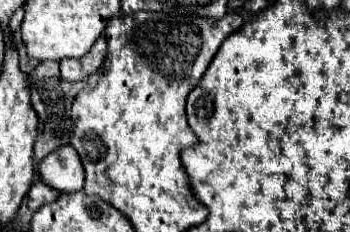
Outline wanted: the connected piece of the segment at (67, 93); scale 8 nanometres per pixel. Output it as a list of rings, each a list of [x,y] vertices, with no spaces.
[[[40,63],[30,75],[28,75],[28,87],[32,95],[32,107],[38,113],[38,137],[34,143],[34,161],[42,161],[48,153],[54,149],[68,145],[70,133],[72,133],[72,119],[70,119],[70,105],[76,97],[76,93],[86,85],[86,81],[80,83],[68,83],[60,77],[58,63]]]

